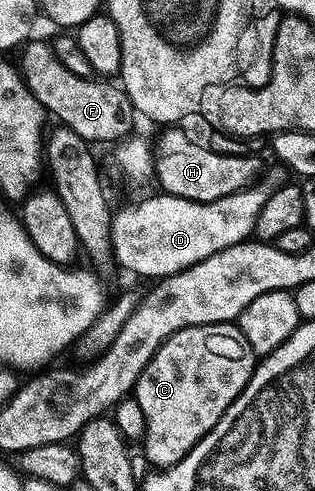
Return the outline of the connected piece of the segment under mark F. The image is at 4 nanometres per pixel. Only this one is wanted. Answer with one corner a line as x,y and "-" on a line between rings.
30,42
23,50
20,74
32,95
42,104
46,112
55,115
64,128
77,132
90,145
118,142
131,132
137,119
131,100
120,86
81,78
71,73
55,55
52,46
46,42

